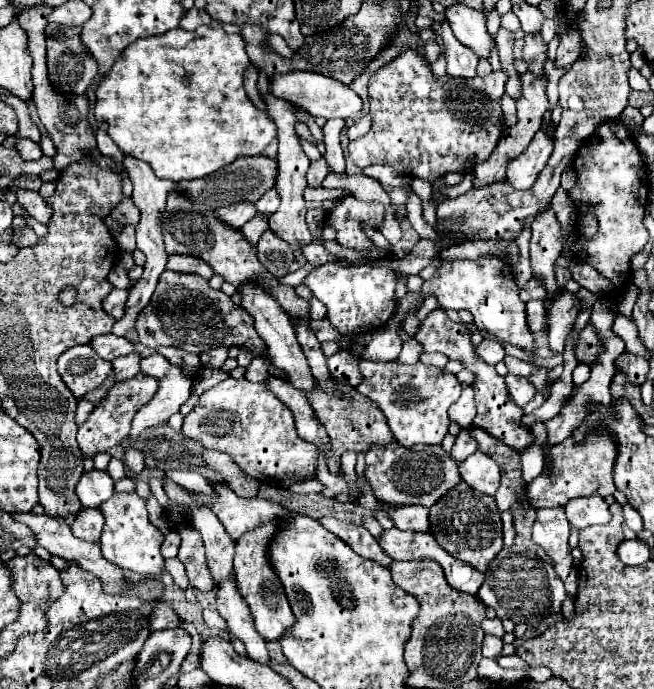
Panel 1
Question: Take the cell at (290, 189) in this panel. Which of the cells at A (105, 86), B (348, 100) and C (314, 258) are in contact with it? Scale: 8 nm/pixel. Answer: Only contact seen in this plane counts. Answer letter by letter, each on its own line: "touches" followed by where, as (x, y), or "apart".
A: touches (273, 121)
B: touches (285, 99)
C: touches (301, 250)

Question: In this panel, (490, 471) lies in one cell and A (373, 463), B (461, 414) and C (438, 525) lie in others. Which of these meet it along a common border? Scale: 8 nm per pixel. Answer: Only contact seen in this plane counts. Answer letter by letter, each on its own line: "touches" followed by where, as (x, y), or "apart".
A: touches (459, 472)
B: apart
C: touches (476, 489)

